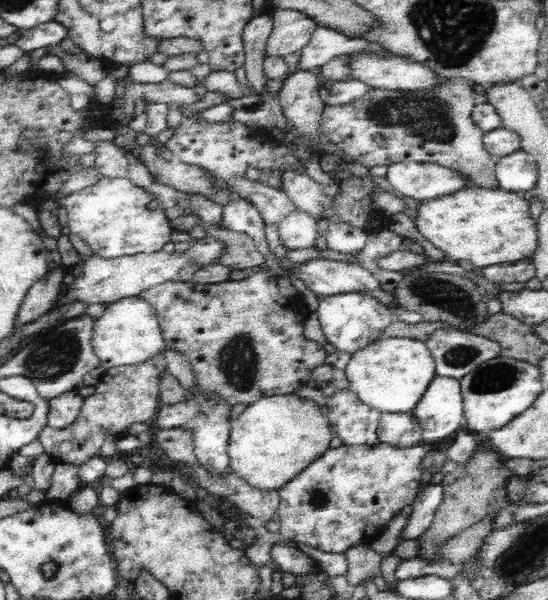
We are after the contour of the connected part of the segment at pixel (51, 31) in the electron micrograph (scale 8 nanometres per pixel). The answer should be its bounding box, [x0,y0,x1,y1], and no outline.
[16,20,68,52]

